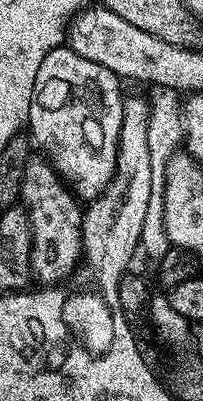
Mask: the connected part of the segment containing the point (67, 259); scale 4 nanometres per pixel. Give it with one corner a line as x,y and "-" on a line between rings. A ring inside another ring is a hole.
31,159
22,172
20,201
28,207
32,251
30,271
43,286
65,282
73,278
82,260
82,214
79,198
70,192
65,181
54,171
54,166
45,159

